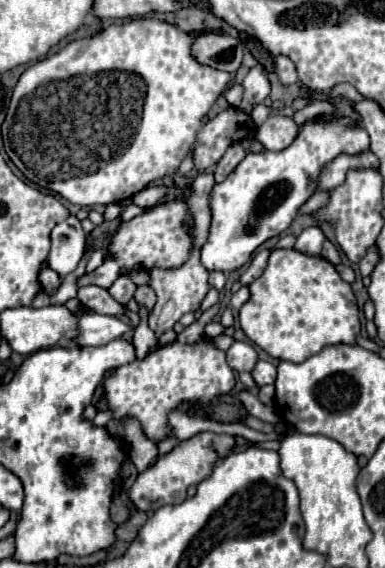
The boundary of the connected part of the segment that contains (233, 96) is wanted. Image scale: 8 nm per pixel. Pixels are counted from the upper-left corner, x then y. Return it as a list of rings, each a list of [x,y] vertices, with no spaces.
[[[235,83],[233,87],[229,87],[227,93],[225,93],[225,99],[229,101],[231,107],[237,107],[239,101],[241,101],[241,97],[243,97],[243,87],[239,83]]]

